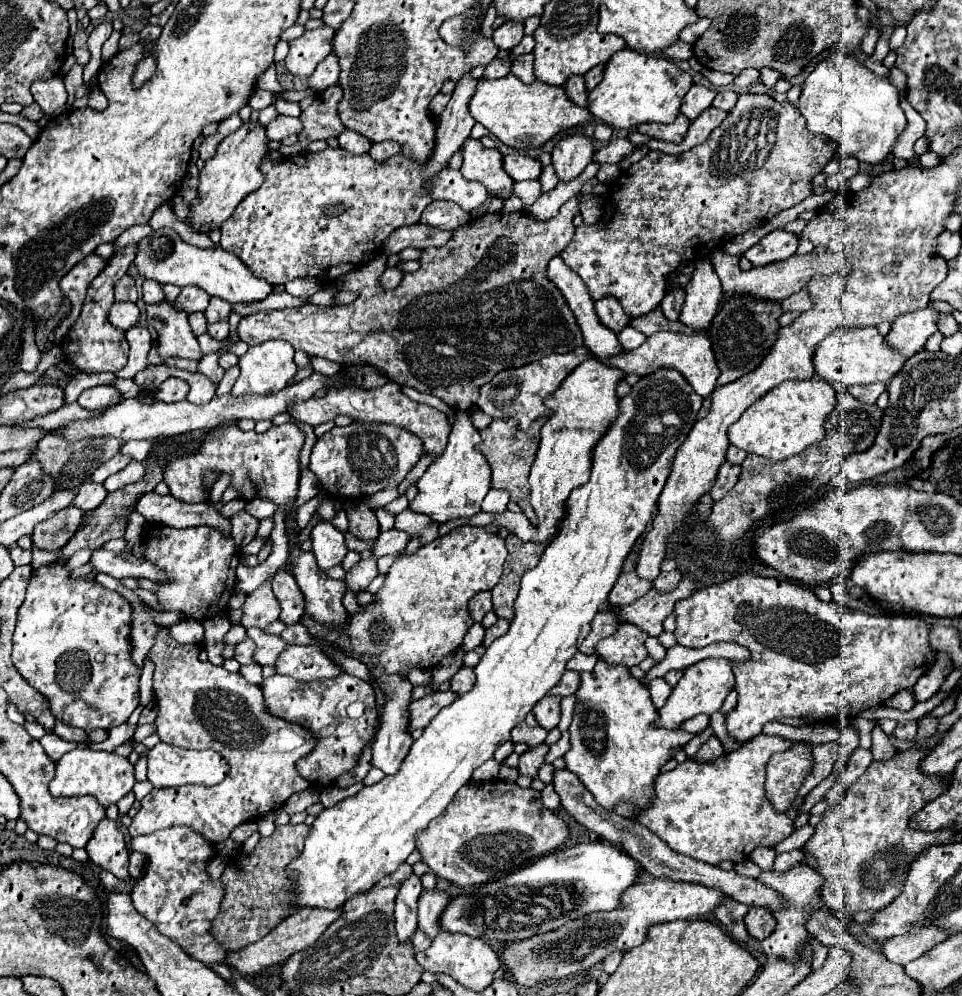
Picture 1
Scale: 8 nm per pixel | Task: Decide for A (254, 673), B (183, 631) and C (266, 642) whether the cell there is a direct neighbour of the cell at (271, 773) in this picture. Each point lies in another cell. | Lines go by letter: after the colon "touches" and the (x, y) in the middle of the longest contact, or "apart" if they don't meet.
A: touches (247, 681)
B: touches (178, 642)
C: apart

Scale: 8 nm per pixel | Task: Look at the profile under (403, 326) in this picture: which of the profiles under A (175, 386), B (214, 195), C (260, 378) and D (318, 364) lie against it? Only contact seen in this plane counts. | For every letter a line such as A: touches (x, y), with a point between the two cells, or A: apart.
A: apart
B: apart
C: touches (274, 338)
D: touches (327, 359)

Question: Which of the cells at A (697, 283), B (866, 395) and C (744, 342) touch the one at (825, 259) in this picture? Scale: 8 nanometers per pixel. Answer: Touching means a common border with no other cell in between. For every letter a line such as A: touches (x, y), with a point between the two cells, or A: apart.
A: touches (716, 275)
B: apart
C: touches (753, 295)

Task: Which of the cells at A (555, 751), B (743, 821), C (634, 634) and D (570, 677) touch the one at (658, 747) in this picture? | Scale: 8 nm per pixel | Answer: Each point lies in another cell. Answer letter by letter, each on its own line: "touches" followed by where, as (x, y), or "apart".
A: touches (569, 743)
B: touches (651, 797)
C: touches (613, 664)
D: touches (578, 684)

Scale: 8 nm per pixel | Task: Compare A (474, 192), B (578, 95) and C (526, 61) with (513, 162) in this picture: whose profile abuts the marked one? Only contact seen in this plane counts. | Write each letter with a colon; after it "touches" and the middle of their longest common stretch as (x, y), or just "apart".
A: apart
B: apart
C: apart

